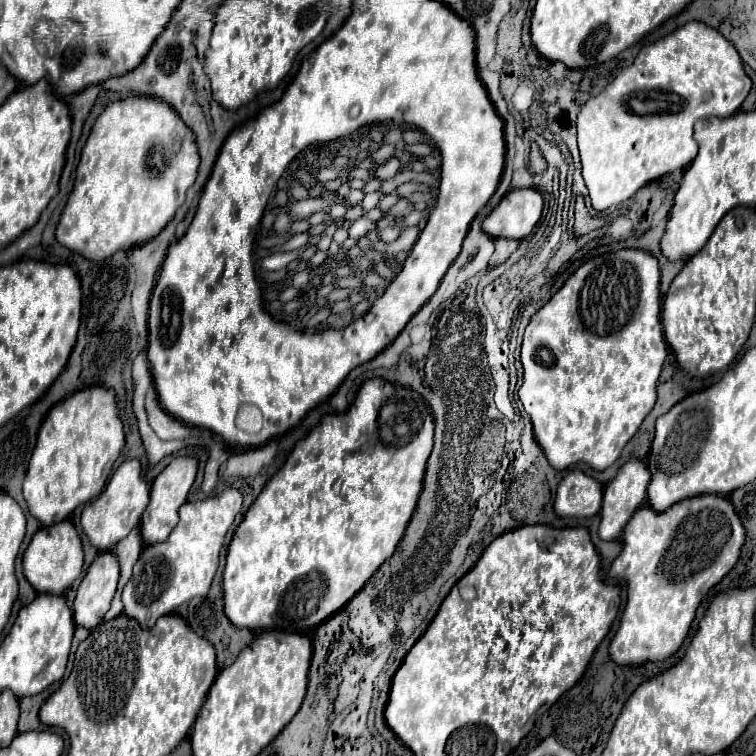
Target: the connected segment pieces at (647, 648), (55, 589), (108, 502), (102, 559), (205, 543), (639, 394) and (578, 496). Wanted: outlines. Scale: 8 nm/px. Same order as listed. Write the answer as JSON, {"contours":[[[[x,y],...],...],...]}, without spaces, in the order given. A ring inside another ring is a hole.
{"contours":[[[[699,495],[669,507],[669,511],[655,513],[651,507],[641,507],[629,519],[623,531],[623,551],[613,561],[609,575],[627,583],[627,603],[621,615],[619,631],[609,643],[609,657],[617,665],[641,665],[647,661],[663,661],[675,655],[695,619],[695,611],[709,593],[737,563],[745,529],[735,515],[731,503],[717,495]]],[[[59,521],[51,527],[41,527],[23,553],[23,573],[37,593],[63,595],[65,589],[81,575],[83,547],[81,539],[69,521]]],[[[127,459],[115,469],[105,491],[83,509],[81,527],[93,547],[97,547],[99,551],[111,551],[125,535],[129,535],[131,529],[139,525],[141,513],[145,511],[147,503],[149,503],[149,485],[141,475],[141,463],[139,459]]],[[[101,553],[89,565],[73,603],[73,619],[79,627],[93,629],[109,611],[119,581],[119,561],[113,553]]],[[[225,489],[217,497],[185,503],[179,509],[179,525],[171,531],[169,539],[145,547],[135,563],[133,577],[121,593],[125,615],[137,619],[143,629],[151,629],[161,615],[173,613],[181,603],[193,597],[205,597],[219,565],[219,551],[225,535],[241,505],[243,497],[237,489]]],[[[619,249],[581,265],[531,317],[521,345],[523,385],[519,399],[533,421],[533,435],[555,469],[587,463],[595,471],[613,465],[655,405],[655,387],[667,359],[661,329],[657,259],[639,249]]],[[[573,469],[561,479],[553,507],[559,517],[593,517],[601,509],[601,499],[601,483]]]]}

